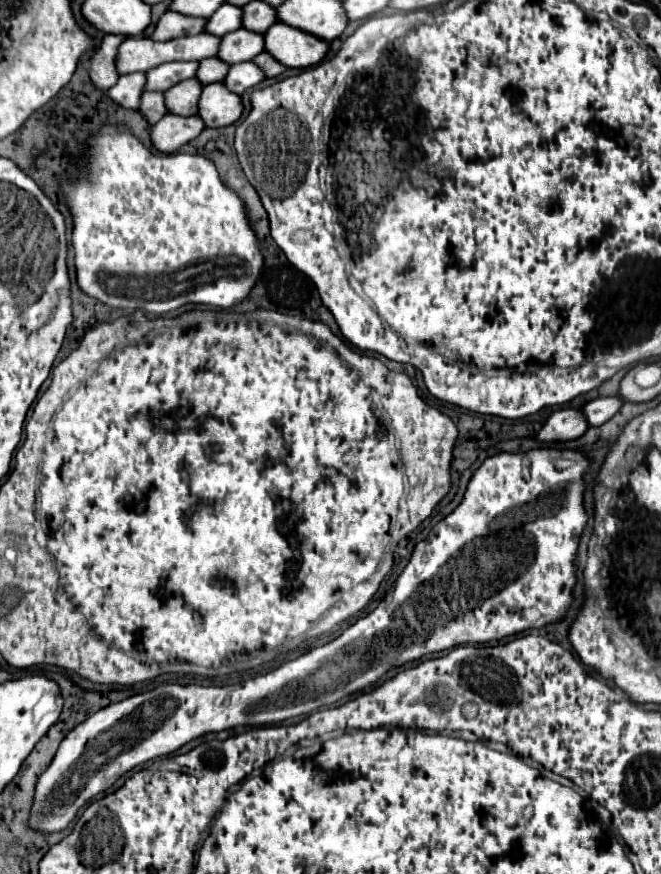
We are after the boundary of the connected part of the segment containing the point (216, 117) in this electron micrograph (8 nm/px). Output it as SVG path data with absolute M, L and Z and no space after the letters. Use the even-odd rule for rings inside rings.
M210 83L204 87L198 115L204 119L206 127L232 125L242 117L242 111L242 97L230 93L224 83Z

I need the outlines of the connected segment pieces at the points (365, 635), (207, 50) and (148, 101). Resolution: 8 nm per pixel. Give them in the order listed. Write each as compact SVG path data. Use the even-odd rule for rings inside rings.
M540 447L520 453L500 451L486 457L468 481L460 505L434 525L424 541L416 543L394 589L368 617L358 619L358 623L350 625L332 643L316 647L266 675L246 679L238 685L202 687L164 683L146 693L112 703L76 725L64 737L54 761L38 779L30 827L44 833L64 829L84 803L106 791L120 775L154 757L170 755L178 747L206 733L238 725L270 725L290 717L308 715L358 689L374 685L388 669L416 661L428 653L452 649L462 643L500 641L566 619L566 613L574 603L572 589L576 585L574 561L580 543L578 539L588 525L584 509L584 475L590 465L590 457L578 449L554 451L550 447Z
M212 33L186 35L186 37L170 39L170 41L154 41L150 37L126 37L118 53L118 69L120 69L120 75L126 75L134 71L150 71L152 67L158 67L168 61L202 61L218 53L220 41L222 37L216 37Z
M148 91L142 95L142 105L140 105L140 111L146 115L146 119L154 125L158 123L164 115L168 115L168 107L166 107L166 101L164 101L164 93L160 91Z

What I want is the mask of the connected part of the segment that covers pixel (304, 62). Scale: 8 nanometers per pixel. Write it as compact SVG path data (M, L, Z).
M286 23L272 25L266 33L266 51L288 67L312 67L326 57L328 49L330 41Z

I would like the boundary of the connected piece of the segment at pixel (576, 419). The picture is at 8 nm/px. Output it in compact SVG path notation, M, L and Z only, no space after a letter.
M566 407L552 413L536 437L544 443L572 441L584 435L588 427L588 419L580 407Z

